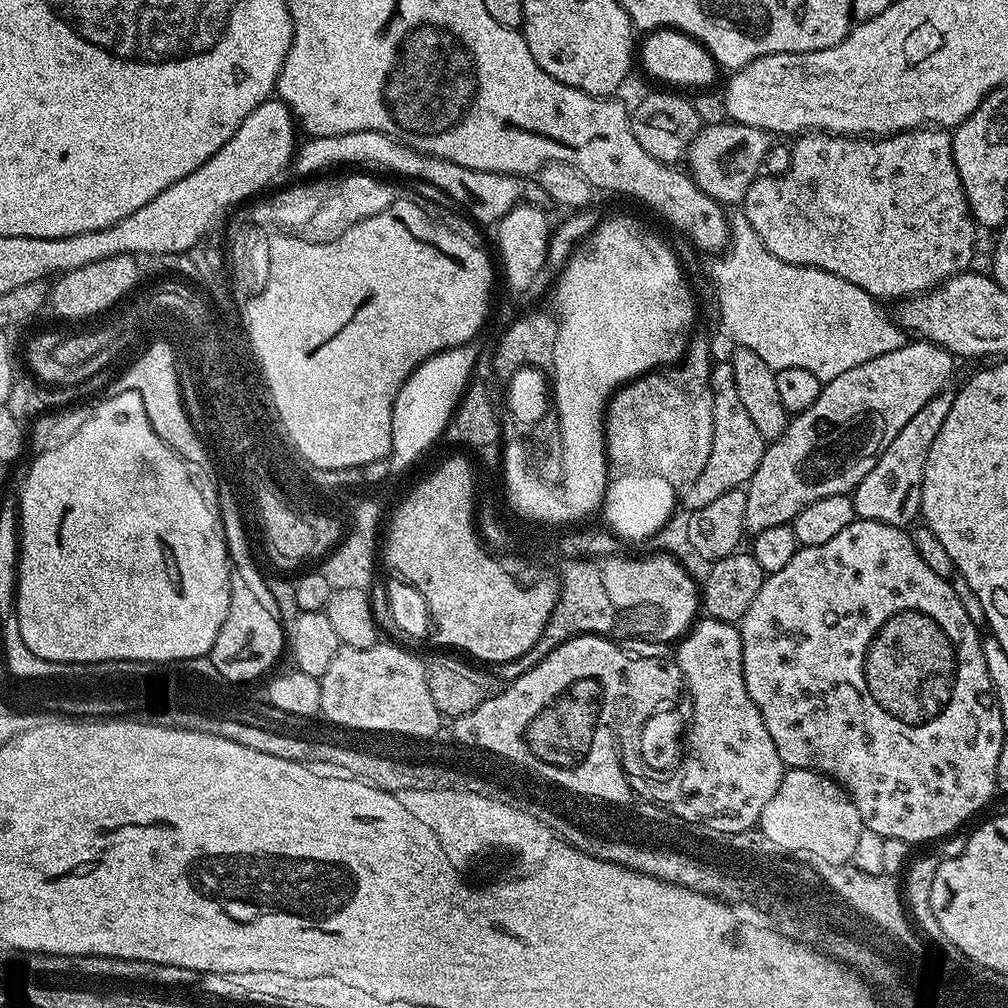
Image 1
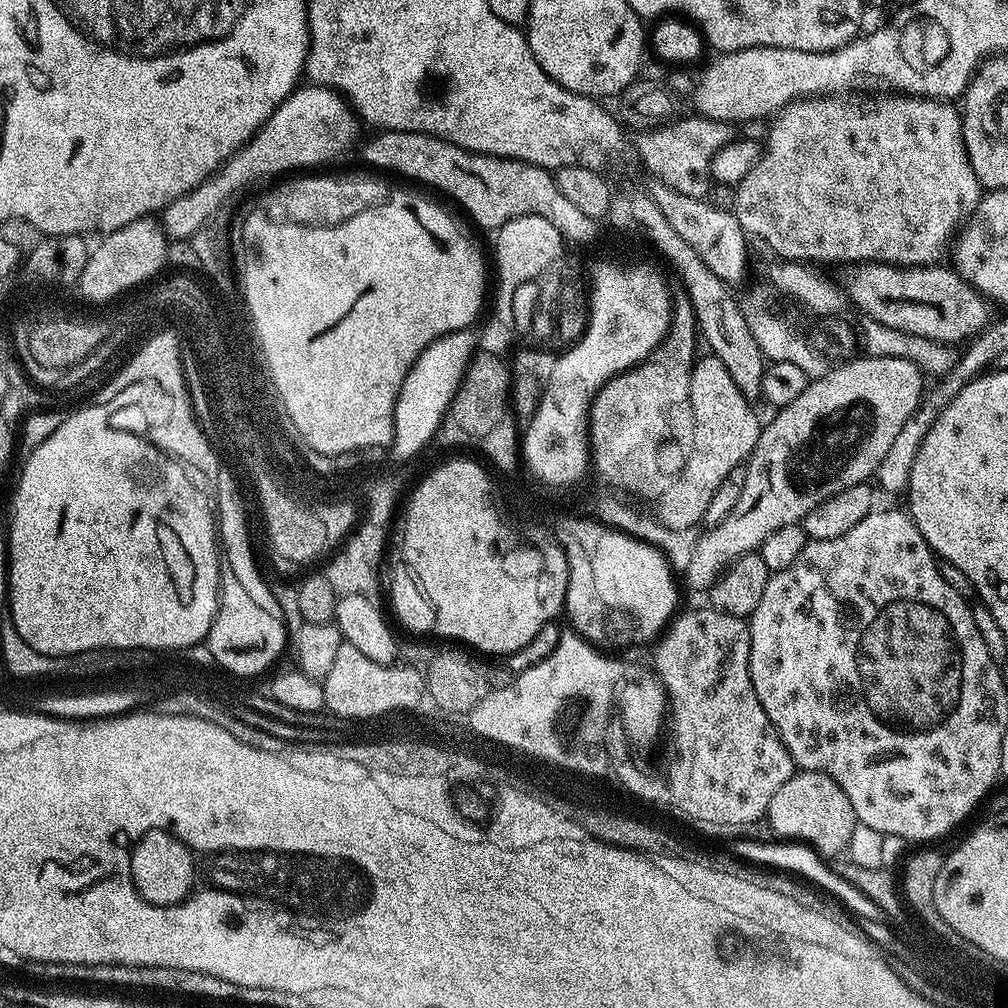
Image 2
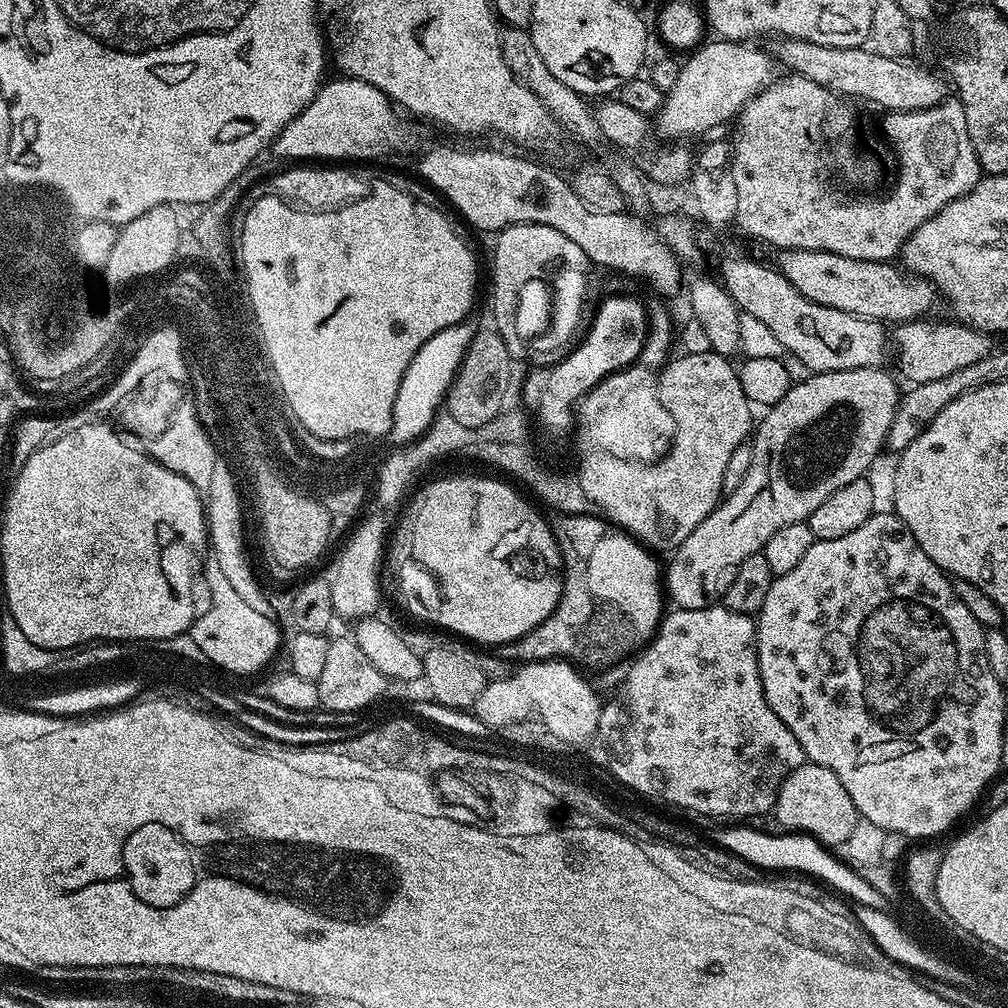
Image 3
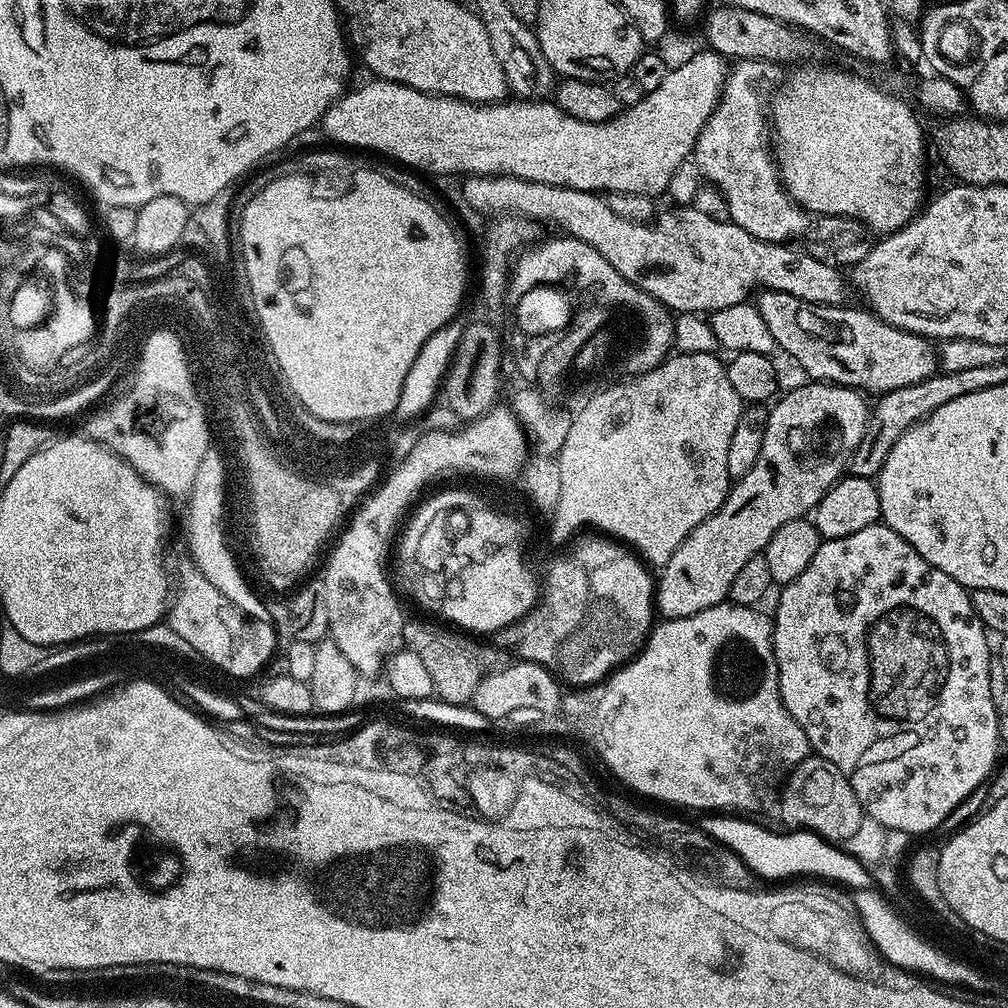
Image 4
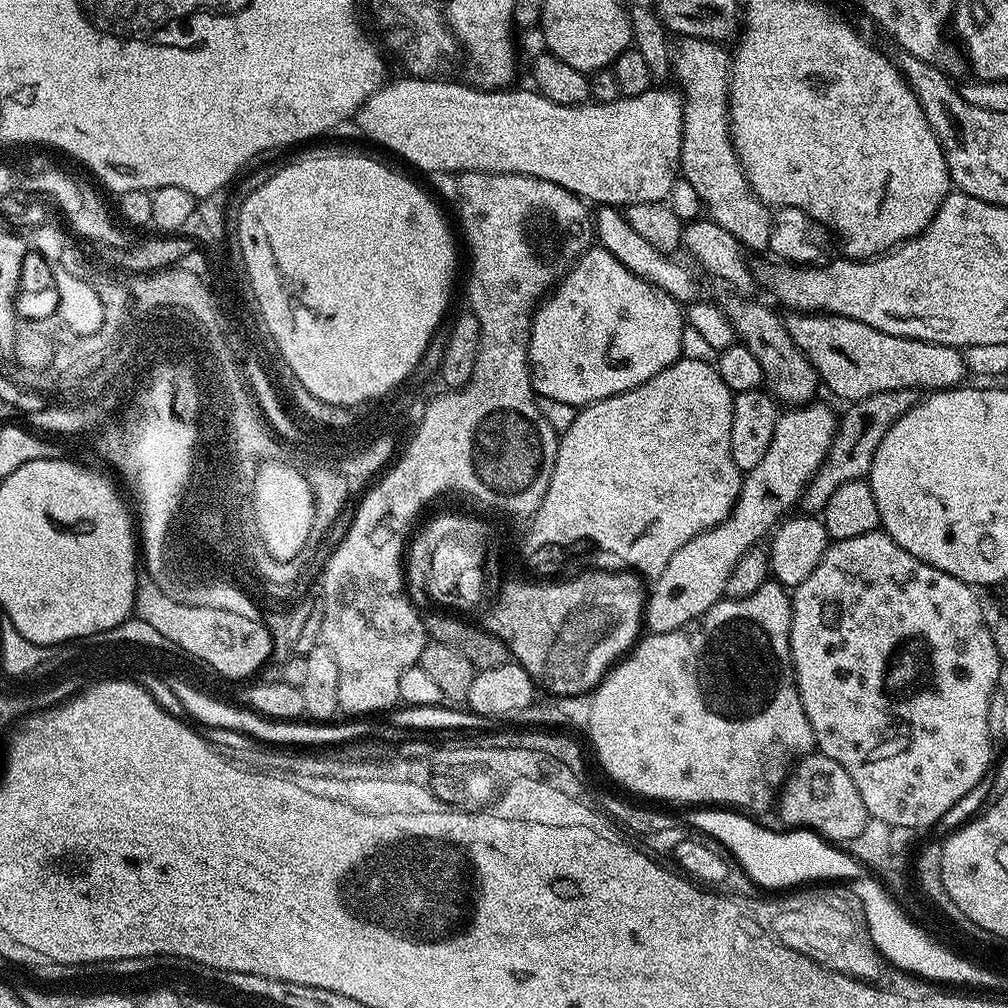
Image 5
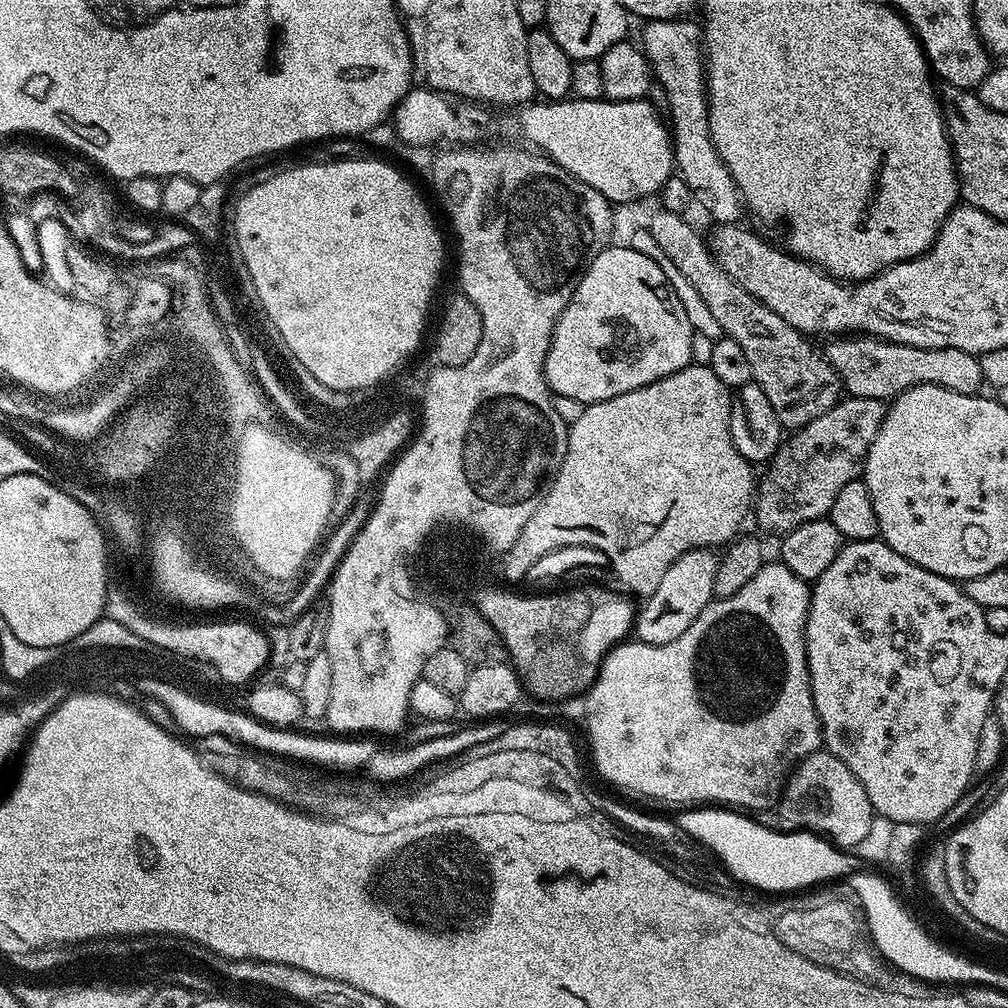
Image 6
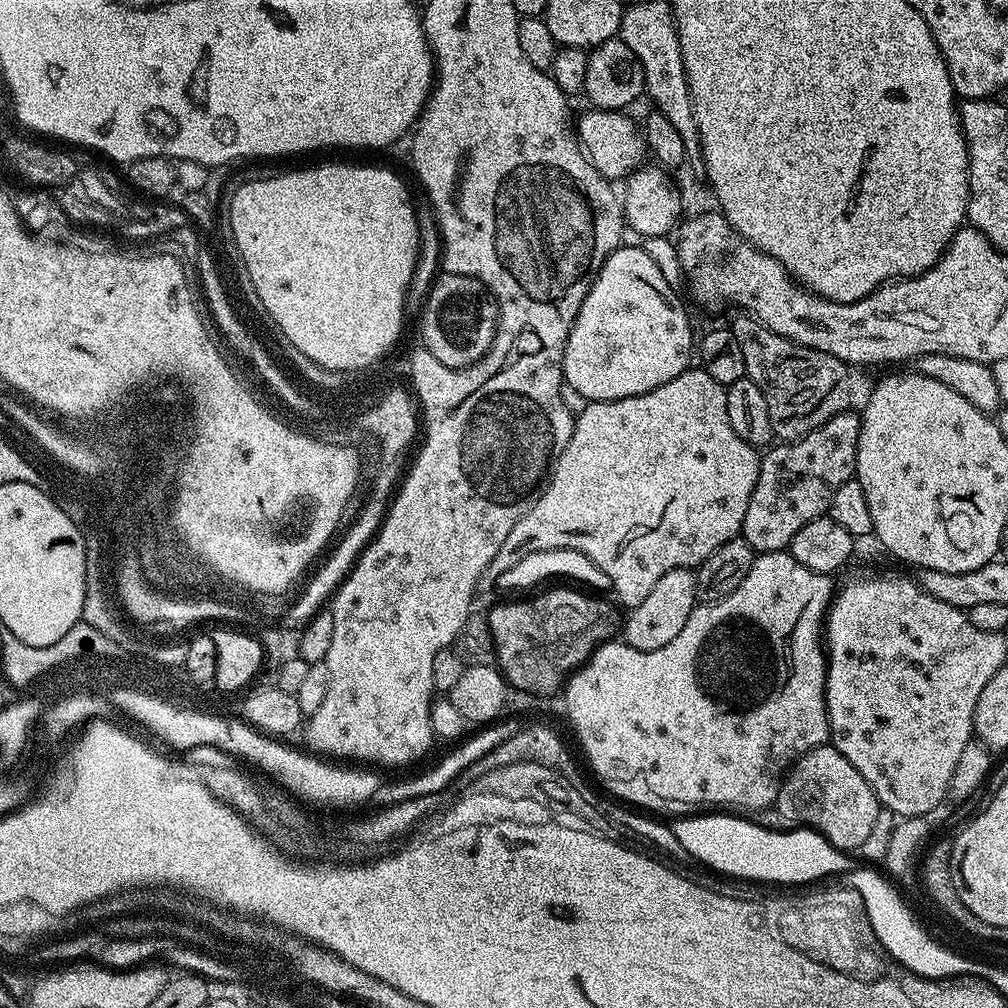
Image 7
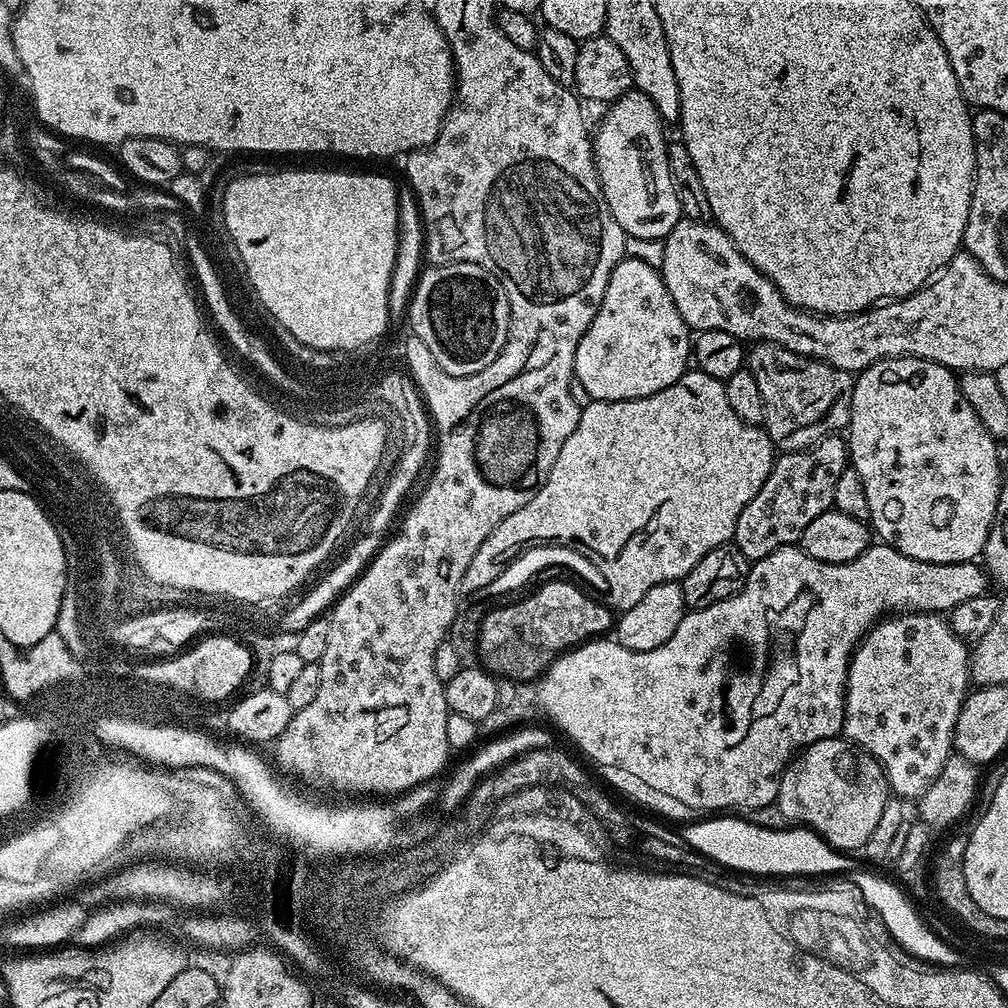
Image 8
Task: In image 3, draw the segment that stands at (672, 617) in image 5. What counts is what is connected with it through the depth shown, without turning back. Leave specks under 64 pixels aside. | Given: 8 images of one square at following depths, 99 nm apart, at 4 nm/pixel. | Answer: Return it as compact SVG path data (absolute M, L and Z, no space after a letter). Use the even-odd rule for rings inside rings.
M883 367L879 368L859 368L858 370L838 370L837 372L817 372L815 374L805 375L805 380L797 379L793 383L790 390L786 390L786 398L782 398L777 404L771 405L767 409L768 412L764 416L764 421L757 423L754 428L754 440L756 436L756 444L751 445L752 461L750 462L750 470L746 474L746 478L742 478L742 486L738 486L738 490L727 493L717 504L713 512L702 522L698 522L698 526L694 526L690 538L686 538L686 542L679 544L671 553L668 568L666 564L666 596L669 601L673 600L676 608L685 608L686 610L698 610L699 608L711 608L717 602L723 601L726 594L726 586L730 586L730 582L734 582L734 574L738 574L738 566L742 566L742 562L746 562L746 558L750 558L754 554L764 551L766 542L770 542L770 537L778 530L782 530L782 526L790 526L791 524L803 524L807 521L810 514L814 514L814 510L818 510L818 505L824 499L830 498L830 494L834 494L834 490L842 490L842 486L846 486L849 482L861 479L865 475L864 472L876 460L876 455L886 448L888 431L894 422L894 414L896 407L900 404L902 388L896 385L897 377L890 373L884 372Z

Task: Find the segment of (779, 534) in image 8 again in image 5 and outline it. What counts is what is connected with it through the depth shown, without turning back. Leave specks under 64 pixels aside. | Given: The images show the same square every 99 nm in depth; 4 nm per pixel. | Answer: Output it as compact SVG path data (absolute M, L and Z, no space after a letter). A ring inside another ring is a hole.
M917 389L886 390L882 394L874 394L870 398L849 403L848 408L839 417L836 426L836 437L822 462L822 466L812 475L808 488L800 498L799 507L808 514L823 513L826 502L842 482L862 480L872 469L872 459L882 442L886 438L886 430L894 426L894 422L908 408L913 408L918 399Z

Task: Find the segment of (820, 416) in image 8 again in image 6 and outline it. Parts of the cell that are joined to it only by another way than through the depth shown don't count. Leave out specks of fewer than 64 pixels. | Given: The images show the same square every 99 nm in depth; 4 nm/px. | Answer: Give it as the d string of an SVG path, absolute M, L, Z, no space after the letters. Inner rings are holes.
M661 207L659 211L646 220L646 227L662 251L677 266L678 271L694 286L695 290L698 290L699 297L706 302L708 309L715 315L723 335L729 336L734 342L738 342L738 346L742 346L742 351L746 353L746 358L750 362L753 381L758 386L762 386L766 398L770 398L770 406L774 406L774 414L778 414L781 425L785 429L795 430L803 428L814 418L826 414L826 410L833 408L836 401L841 399L842 385L838 374L826 359L825 353L821 349L819 352L812 345L815 343L805 333L790 326L790 322L786 322L786 318L778 318L778 314L774 314L774 310L770 310L770 306L758 302L758 298L754 298L754 294L742 290L742 286L738 286L738 282L734 282L734 278L730 278L730 274L726 274L726 270L722 270L720 263L712 257L712 253L708 251L705 237L703 235L700 237L692 229L691 222L683 220L685 217L681 213L672 212L666 207Z

